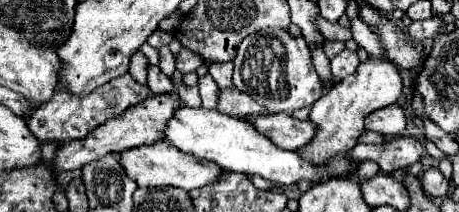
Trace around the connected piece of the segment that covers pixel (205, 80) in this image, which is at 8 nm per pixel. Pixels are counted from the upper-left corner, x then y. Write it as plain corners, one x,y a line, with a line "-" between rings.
203,75
199,77
199,93
201,93
201,99
203,99
203,107
207,109
215,109
217,107
217,97
219,97
219,87
217,83
209,77
209,75

